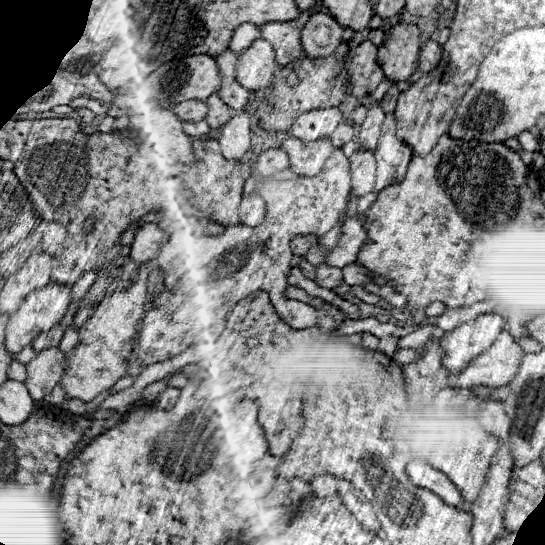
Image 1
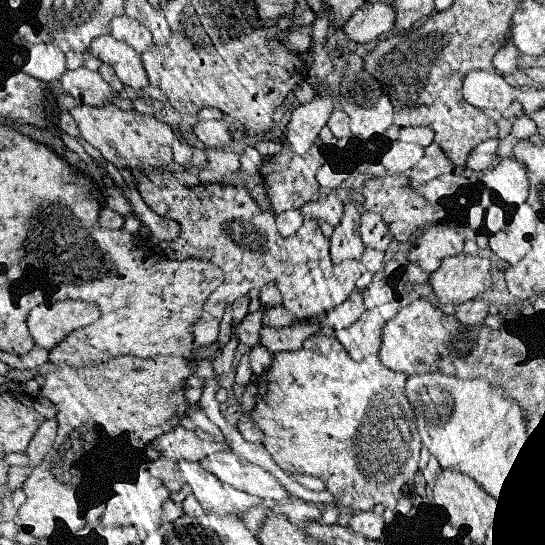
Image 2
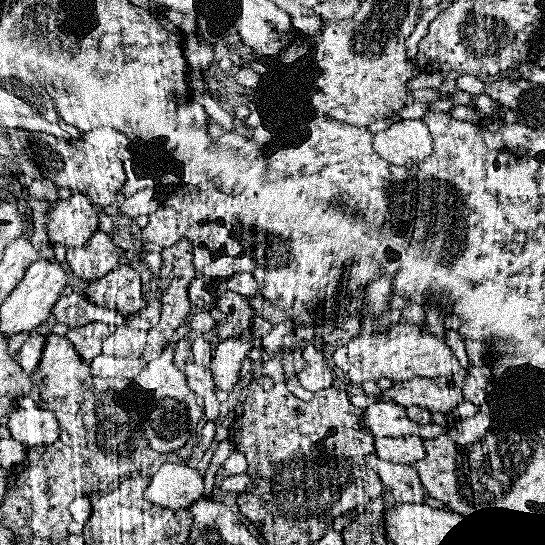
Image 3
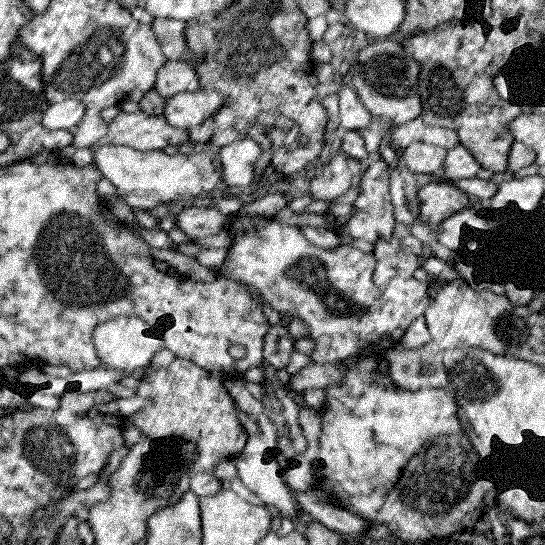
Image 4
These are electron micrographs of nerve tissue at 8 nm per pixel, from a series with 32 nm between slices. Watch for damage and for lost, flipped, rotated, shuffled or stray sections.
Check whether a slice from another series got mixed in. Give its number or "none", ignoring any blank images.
none

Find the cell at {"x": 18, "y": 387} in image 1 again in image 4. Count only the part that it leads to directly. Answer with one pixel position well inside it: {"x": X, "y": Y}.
{"x": 66, "y": 114}

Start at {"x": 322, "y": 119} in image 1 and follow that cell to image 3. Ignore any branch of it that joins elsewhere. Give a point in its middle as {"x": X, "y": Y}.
{"x": 151, "y": 261}

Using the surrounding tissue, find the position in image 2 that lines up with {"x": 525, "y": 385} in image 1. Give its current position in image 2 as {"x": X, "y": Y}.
{"x": 209, "y": 531}

